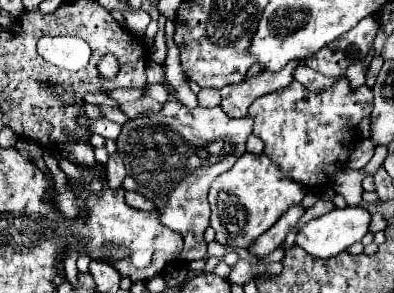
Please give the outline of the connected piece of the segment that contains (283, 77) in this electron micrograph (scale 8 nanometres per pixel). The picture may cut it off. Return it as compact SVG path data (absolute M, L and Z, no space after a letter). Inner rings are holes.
M291 61L279 73L259 73L237 85L227 85L221 89L221 109L227 117L247 117L247 107L261 95L273 93L293 81L293 69L299 61Z

